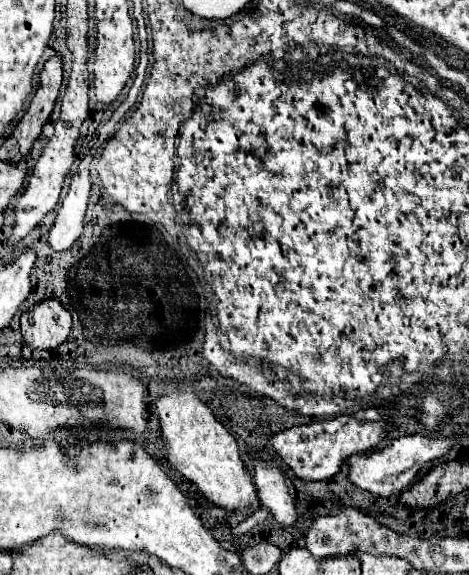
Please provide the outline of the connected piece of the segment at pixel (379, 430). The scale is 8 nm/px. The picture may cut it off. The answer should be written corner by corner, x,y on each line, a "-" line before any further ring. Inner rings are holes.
379,408
359,410
351,416
337,416
327,422
313,422
303,426
293,426
271,438
273,450
283,458
283,462
301,480
325,480
331,478
339,466
353,454
365,452
377,446
385,438
385,422

